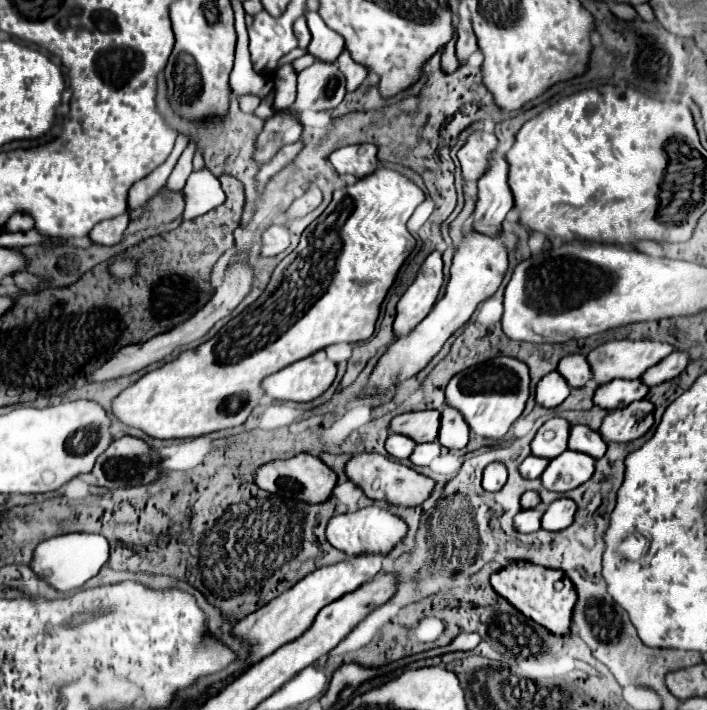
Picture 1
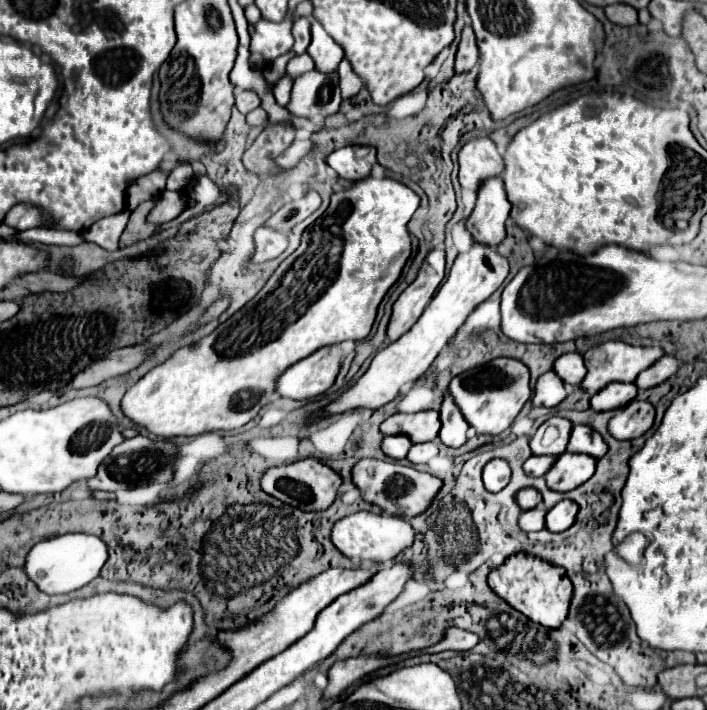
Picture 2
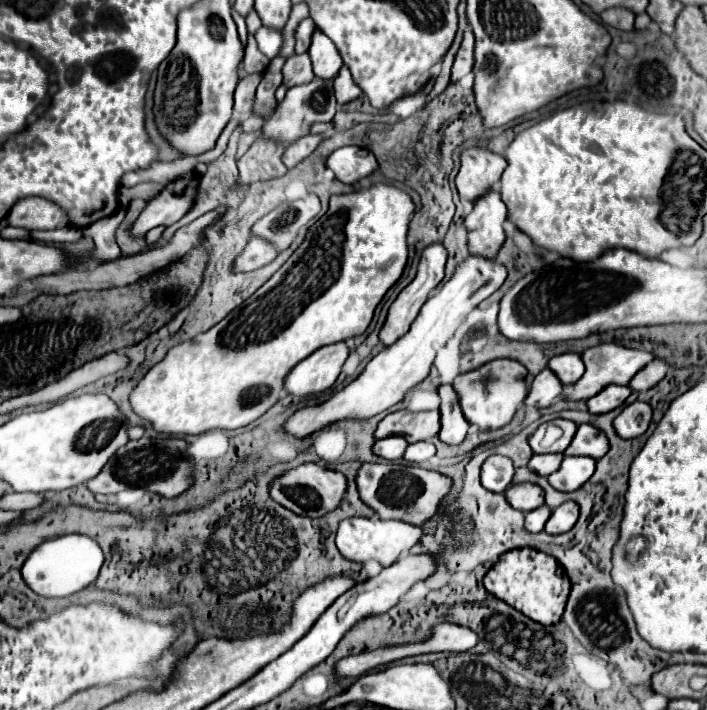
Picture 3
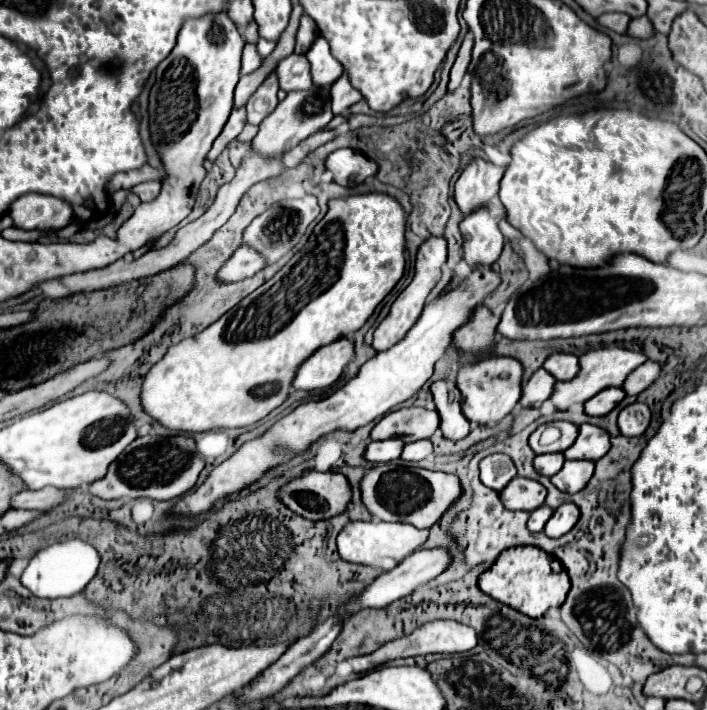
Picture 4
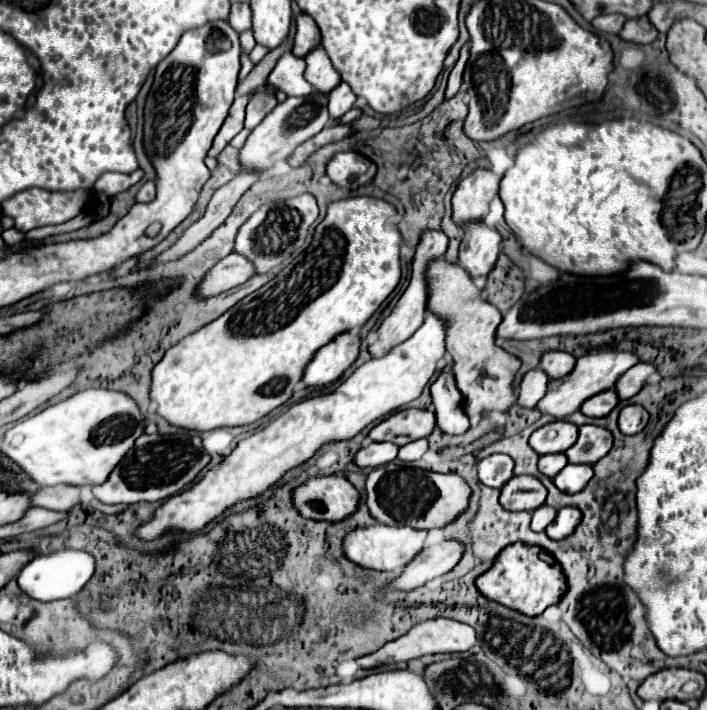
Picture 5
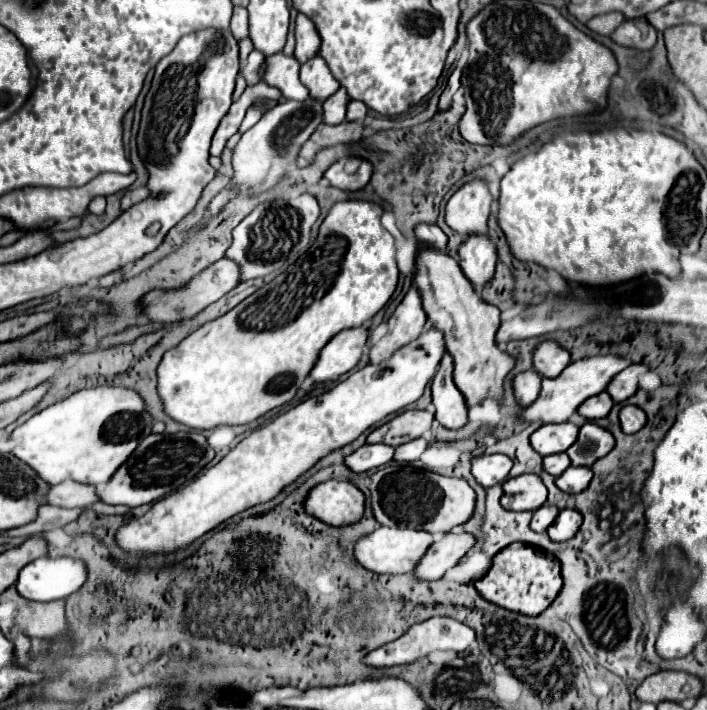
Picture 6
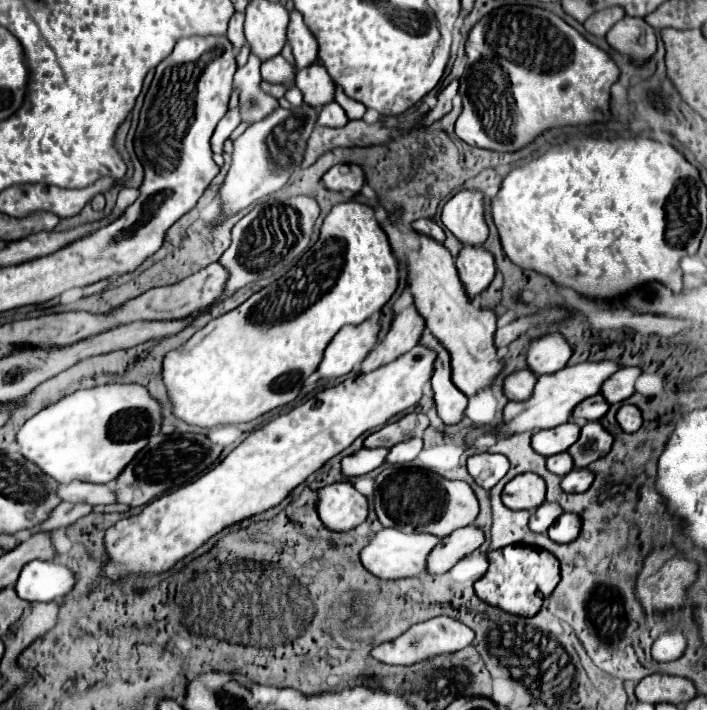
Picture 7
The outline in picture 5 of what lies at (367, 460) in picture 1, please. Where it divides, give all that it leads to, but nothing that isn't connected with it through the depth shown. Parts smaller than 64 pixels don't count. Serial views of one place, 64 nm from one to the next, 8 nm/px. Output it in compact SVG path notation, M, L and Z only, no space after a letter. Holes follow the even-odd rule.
M388 462L372 470L366 478L366 492L368 492L366 502L370 514L380 524L388 524L388 526L406 524L418 530L448 526L468 510L468 502L472 496L472 490L466 484L466 480L456 474L428 472L400 462Z

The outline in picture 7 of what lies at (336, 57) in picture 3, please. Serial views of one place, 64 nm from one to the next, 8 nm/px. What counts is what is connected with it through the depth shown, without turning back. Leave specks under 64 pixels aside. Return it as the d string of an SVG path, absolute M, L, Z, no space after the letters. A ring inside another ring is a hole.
M314 64L310 68L298 70L296 74L296 86L300 88L304 102L312 104L312 108L320 110L324 104L330 104L334 100L334 88L330 74L322 64Z

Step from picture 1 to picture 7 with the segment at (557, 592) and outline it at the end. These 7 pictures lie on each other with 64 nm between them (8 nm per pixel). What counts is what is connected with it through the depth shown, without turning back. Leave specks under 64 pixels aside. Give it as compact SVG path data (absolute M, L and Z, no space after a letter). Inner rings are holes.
M514 544L498 548L488 552L488 562L488 572L474 584L474 592L480 600L510 614L534 616L540 610L544 598L548 598L560 582L560 562L554 554L536 546Z

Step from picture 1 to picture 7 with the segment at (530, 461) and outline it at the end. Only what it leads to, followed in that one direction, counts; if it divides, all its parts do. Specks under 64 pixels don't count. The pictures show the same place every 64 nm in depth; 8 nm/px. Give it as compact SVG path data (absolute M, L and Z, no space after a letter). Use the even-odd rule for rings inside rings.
M564 452L564 454L554 454L554 456L550 456L550 458L546 460L546 466L548 466L550 472L554 472L554 474L558 474L558 476L566 476L566 474L574 468L574 462L572 462L572 458L568 456L568 452Z

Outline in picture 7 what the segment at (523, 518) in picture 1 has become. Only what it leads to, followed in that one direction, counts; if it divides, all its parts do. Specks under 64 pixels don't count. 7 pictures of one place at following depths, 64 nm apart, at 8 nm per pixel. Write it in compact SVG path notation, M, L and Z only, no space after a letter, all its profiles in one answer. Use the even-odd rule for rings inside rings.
M544 502L540 508L536 508L530 516L530 530L532 532L546 532L562 514L564 510L556 502Z

